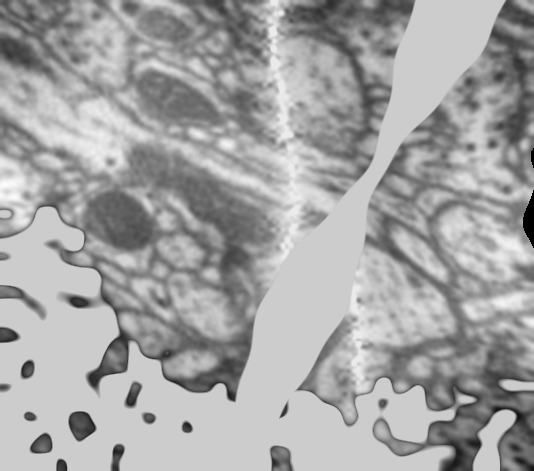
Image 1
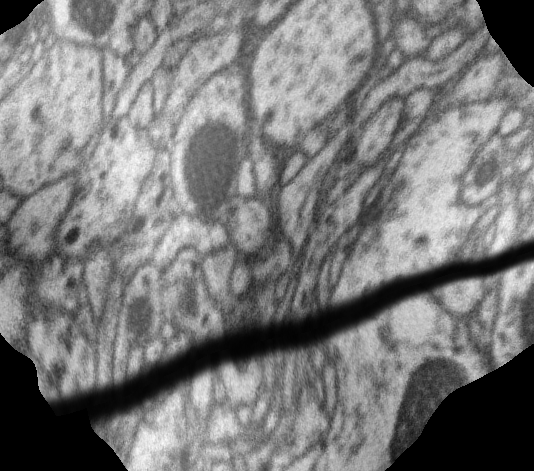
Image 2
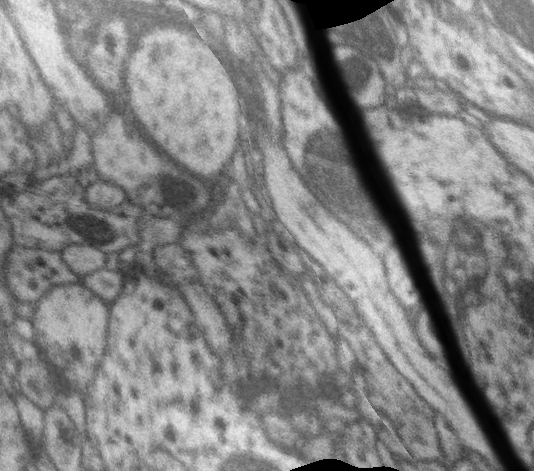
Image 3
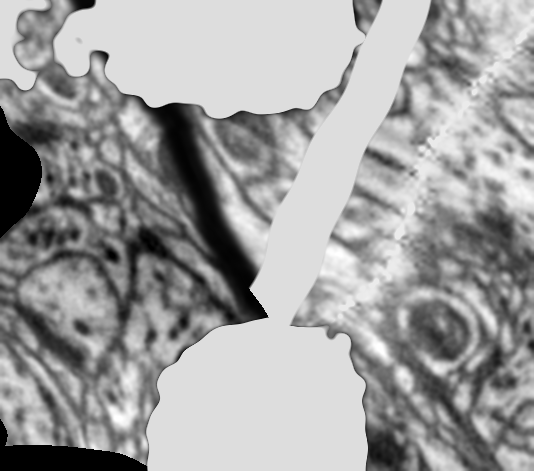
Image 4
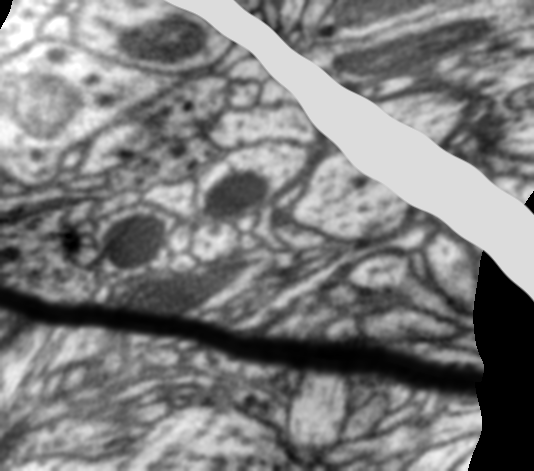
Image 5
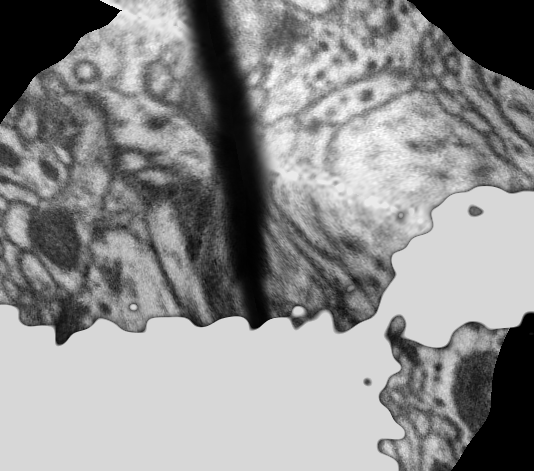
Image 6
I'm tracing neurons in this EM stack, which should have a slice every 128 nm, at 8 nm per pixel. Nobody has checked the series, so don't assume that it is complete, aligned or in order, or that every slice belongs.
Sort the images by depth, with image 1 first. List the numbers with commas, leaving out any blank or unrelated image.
1, 5, 2, 6, 4, 3

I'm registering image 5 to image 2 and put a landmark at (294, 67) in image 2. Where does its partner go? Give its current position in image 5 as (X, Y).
(343, 189)

